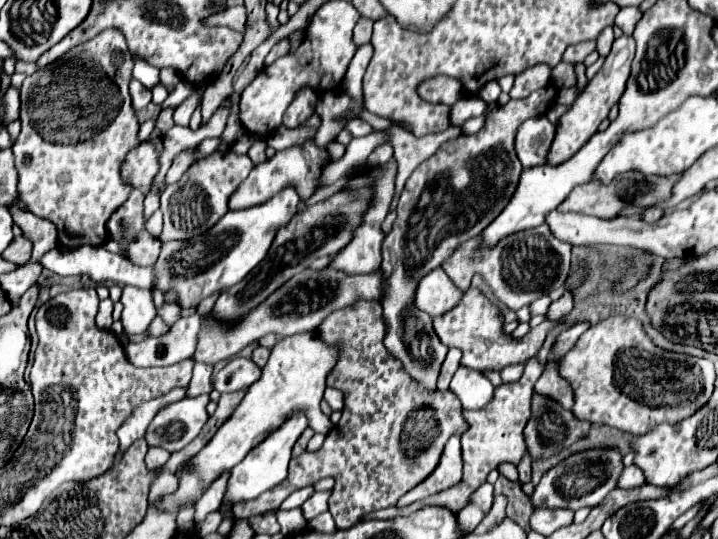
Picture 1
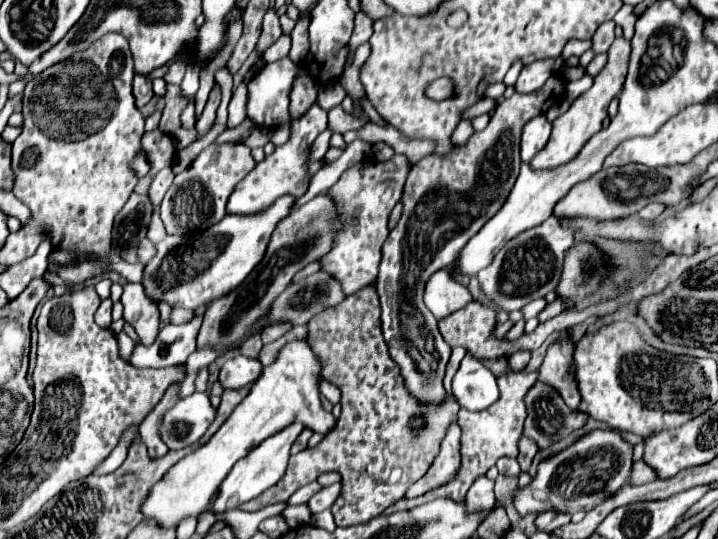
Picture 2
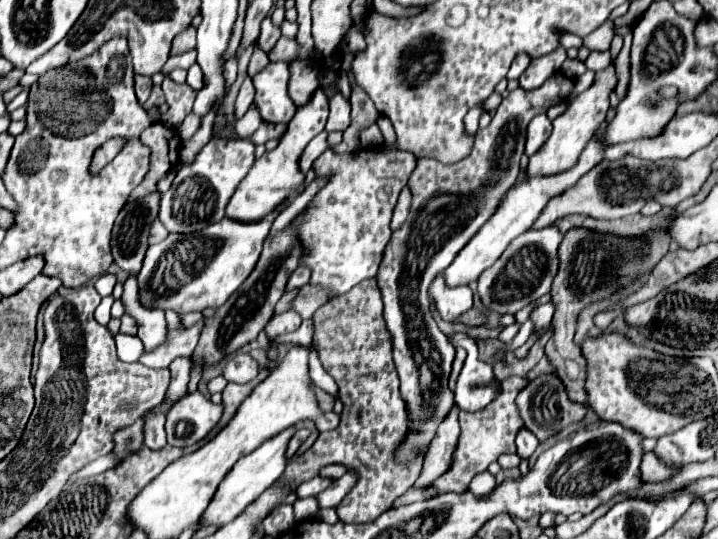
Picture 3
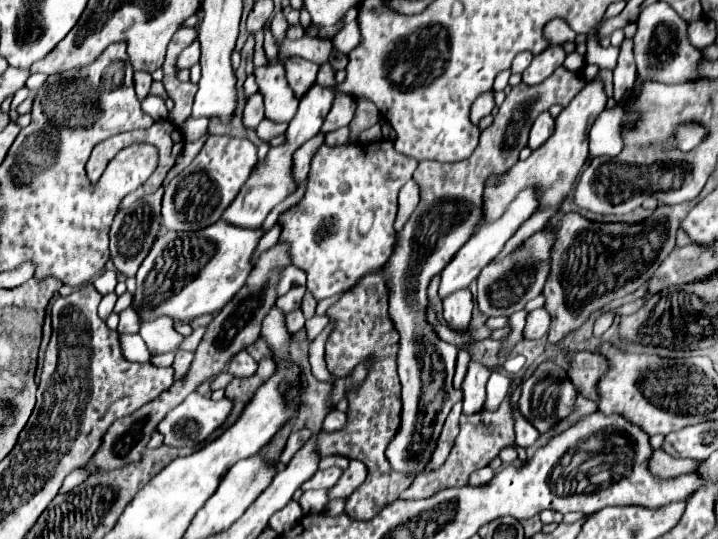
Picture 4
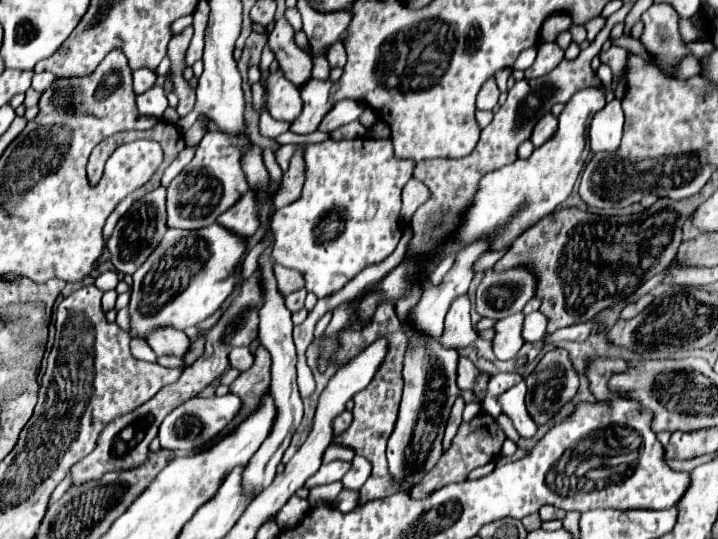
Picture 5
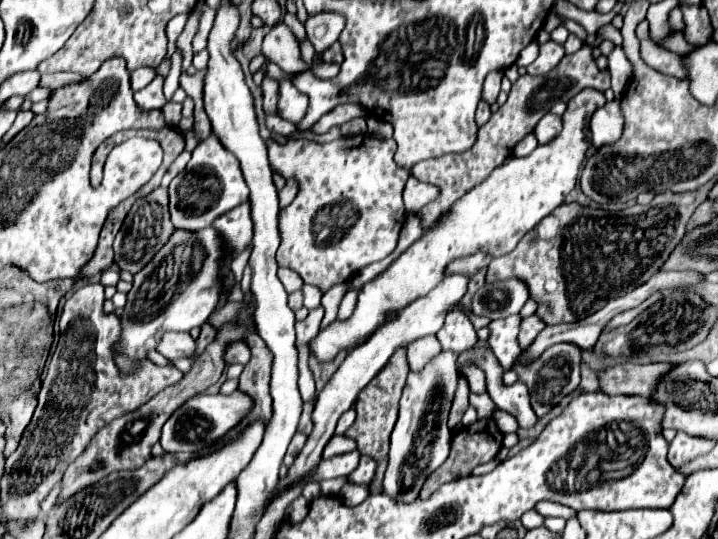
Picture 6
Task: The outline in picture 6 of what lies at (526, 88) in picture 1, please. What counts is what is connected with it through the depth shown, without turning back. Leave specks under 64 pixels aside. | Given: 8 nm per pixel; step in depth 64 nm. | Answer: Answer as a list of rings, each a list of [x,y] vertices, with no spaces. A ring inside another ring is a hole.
[[[548,40],[546,44],[540,46],[538,58],[528,68],[540,68],[540,76],[544,76],[544,74],[550,72],[550,68],[554,68],[562,60],[564,54],[566,52],[564,52],[564,46],[562,44],[554,42],[554,40]]]

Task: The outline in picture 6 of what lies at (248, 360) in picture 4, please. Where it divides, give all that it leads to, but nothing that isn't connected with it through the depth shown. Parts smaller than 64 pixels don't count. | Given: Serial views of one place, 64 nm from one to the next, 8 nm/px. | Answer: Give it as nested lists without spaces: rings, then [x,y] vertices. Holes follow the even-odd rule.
[[[230,342],[224,348],[224,362],[226,364],[246,364],[250,360],[250,348],[244,342]]]

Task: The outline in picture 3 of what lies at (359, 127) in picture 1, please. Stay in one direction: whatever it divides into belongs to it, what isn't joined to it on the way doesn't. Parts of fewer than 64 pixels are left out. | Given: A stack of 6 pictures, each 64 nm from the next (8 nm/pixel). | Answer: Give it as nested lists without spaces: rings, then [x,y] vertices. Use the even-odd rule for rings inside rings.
[[[334,92],[330,98],[330,116],[326,124],[326,132],[346,130],[350,124],[350,100],[342,96],[342,92]]]

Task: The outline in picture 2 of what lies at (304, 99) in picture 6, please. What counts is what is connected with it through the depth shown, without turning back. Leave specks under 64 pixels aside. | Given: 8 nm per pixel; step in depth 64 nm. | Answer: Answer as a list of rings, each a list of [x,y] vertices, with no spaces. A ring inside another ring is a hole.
[[[282,58],[264,64],[252,82],[248,82],[248,118],[252,118],[258,128],[278,128],[284,122],[290,123],[290,86],[298,70],[298,64]]]

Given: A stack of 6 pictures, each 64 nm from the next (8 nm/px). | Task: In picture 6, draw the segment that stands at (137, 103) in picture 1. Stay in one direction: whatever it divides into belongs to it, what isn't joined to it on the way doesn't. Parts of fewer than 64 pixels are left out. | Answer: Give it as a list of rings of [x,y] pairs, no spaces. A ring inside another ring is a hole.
[[[144,66],[144,68],[138,68],[138,70],[132,70],[132,72],[130,72],[132,90],[140,90],[140,88],[144,88],[154,76],[156,76],[156,70],[150,68],[150,66]]]

